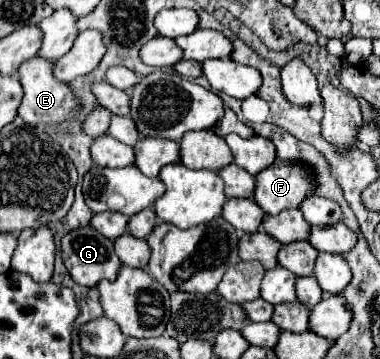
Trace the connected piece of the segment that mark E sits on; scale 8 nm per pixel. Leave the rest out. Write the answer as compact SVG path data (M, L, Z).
M39 56L27 60L19 68L19 82L25 90L25 96L23 96L21 106L17 108L17 114L25 120L25 124L29 124L29 126L59 124L63 120L69 120L69 118L77 116L79 104L75 100L73 92L69 90L67 84L61 84L59 80L53 80L53 62L41 60Z

